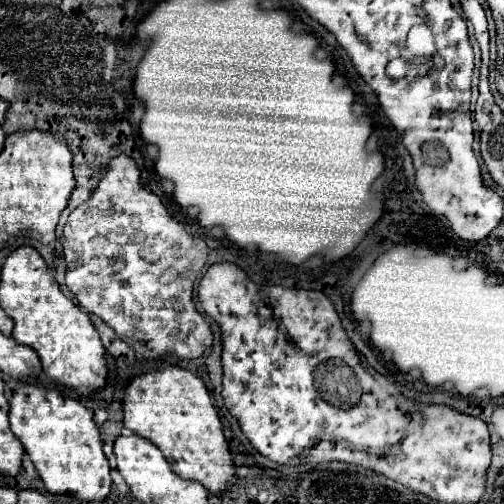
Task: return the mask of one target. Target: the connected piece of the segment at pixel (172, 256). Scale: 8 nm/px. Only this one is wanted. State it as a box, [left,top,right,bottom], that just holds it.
[65,156,213,362]

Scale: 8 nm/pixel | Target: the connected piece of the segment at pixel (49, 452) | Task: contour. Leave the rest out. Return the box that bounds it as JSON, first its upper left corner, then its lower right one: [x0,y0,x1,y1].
[9,382,113,502]

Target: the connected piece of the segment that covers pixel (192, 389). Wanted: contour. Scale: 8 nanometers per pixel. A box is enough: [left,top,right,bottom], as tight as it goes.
[123,366,237,496]

